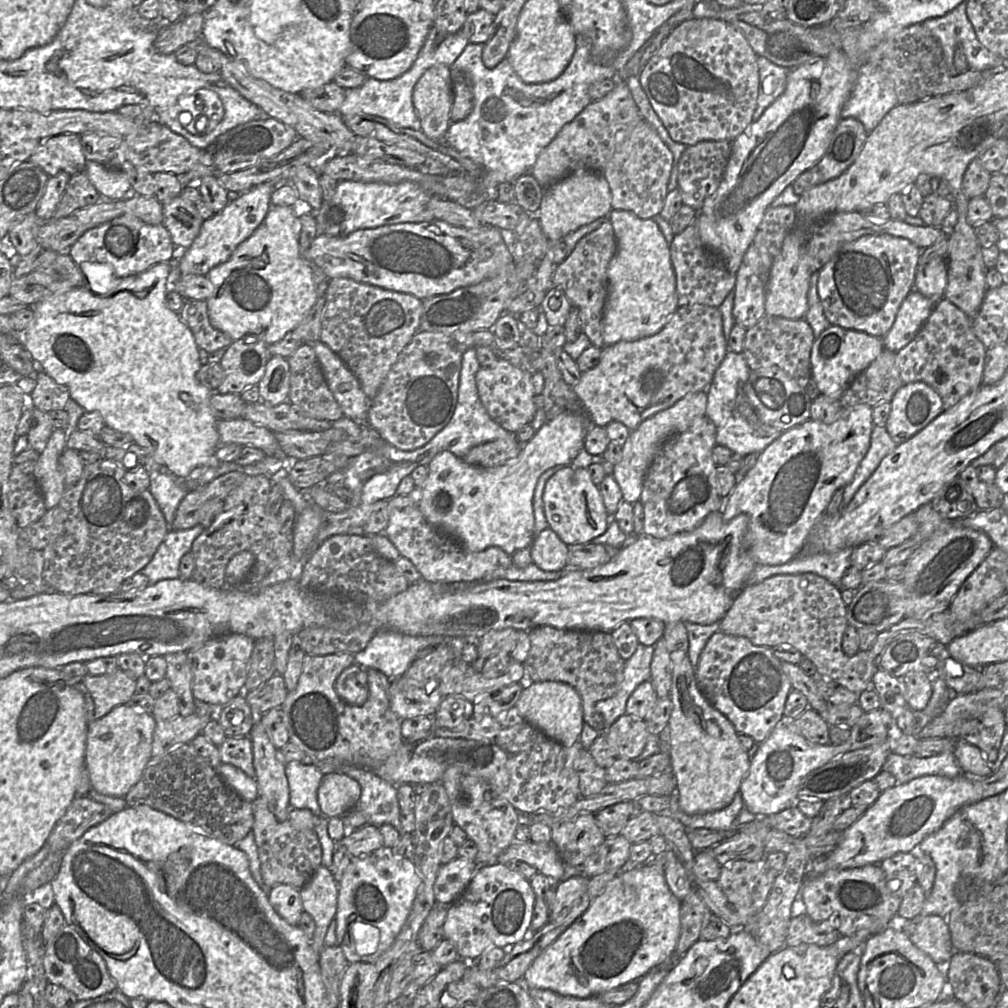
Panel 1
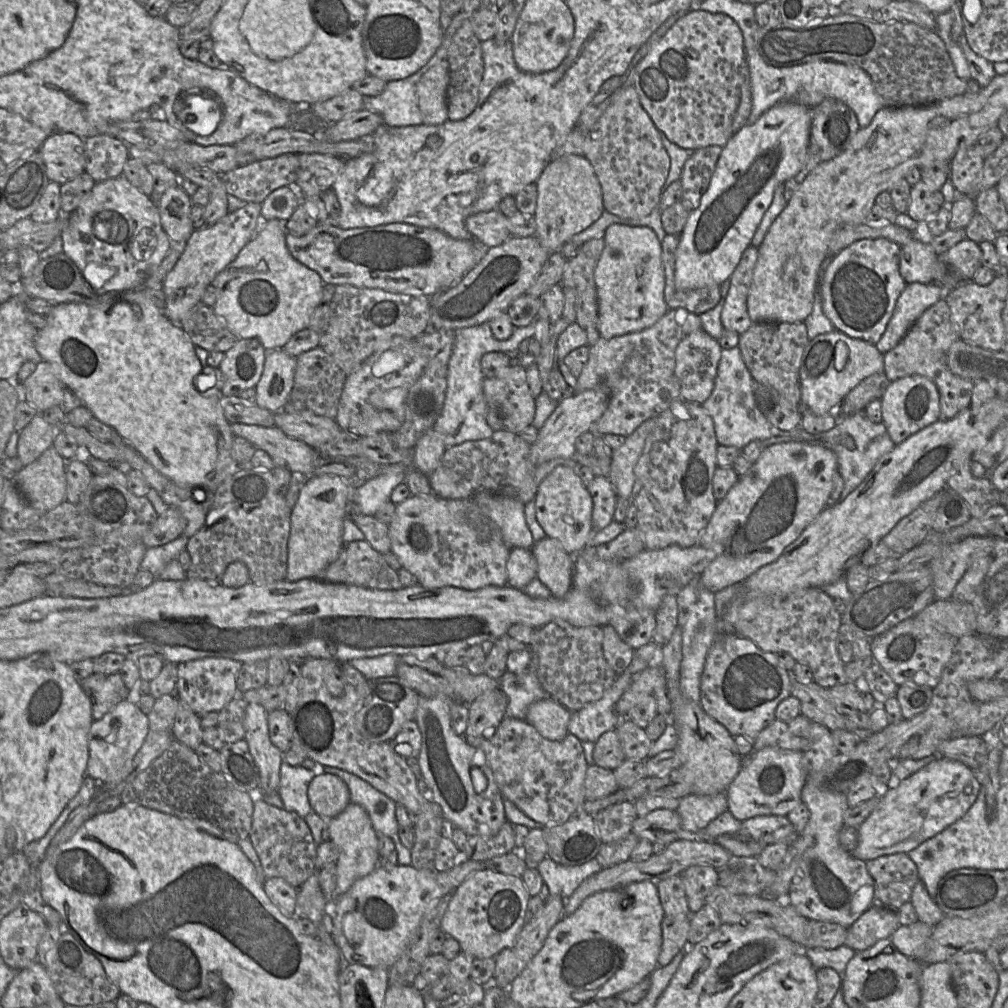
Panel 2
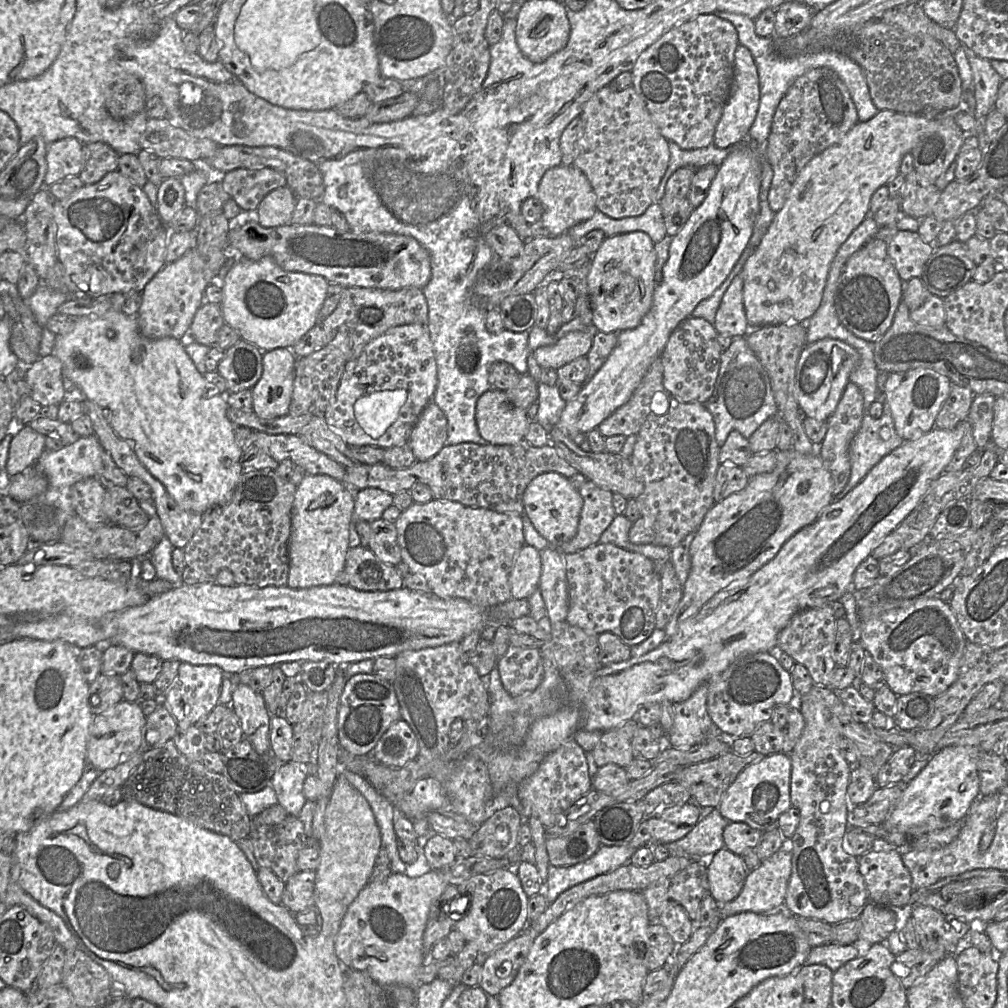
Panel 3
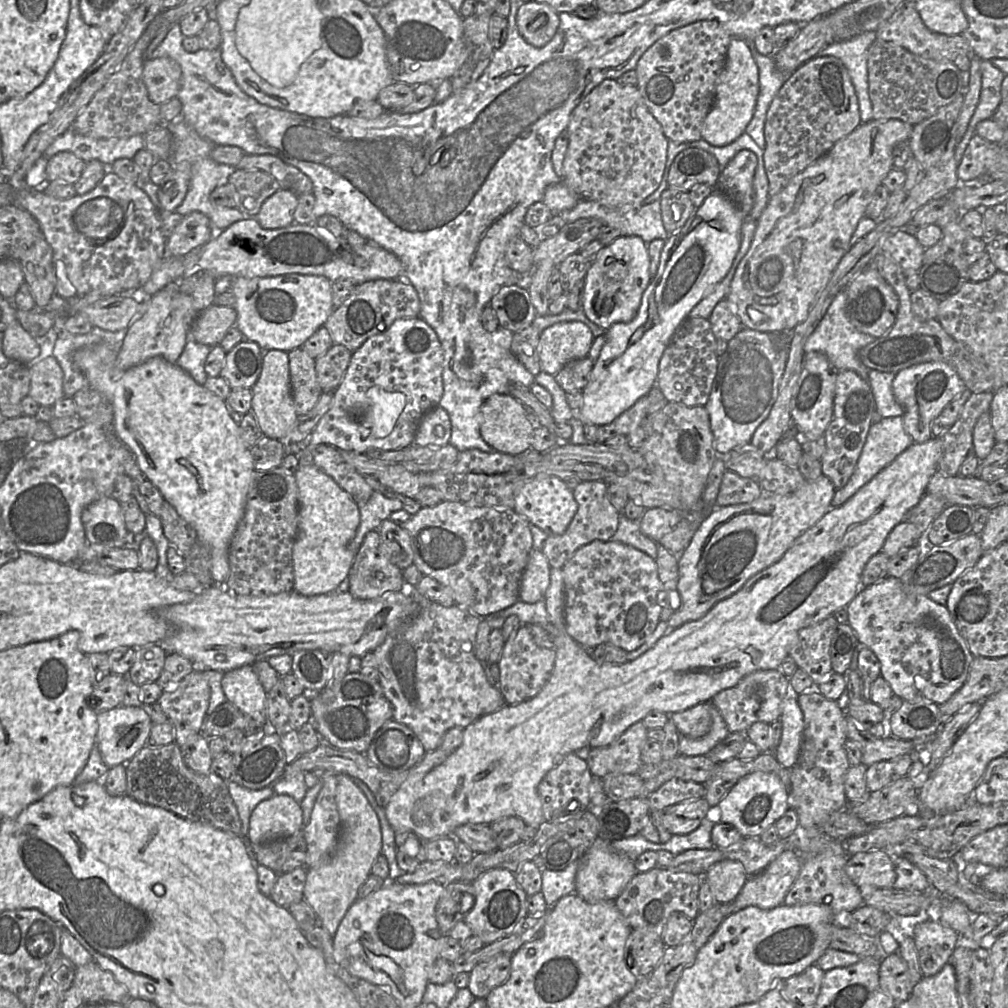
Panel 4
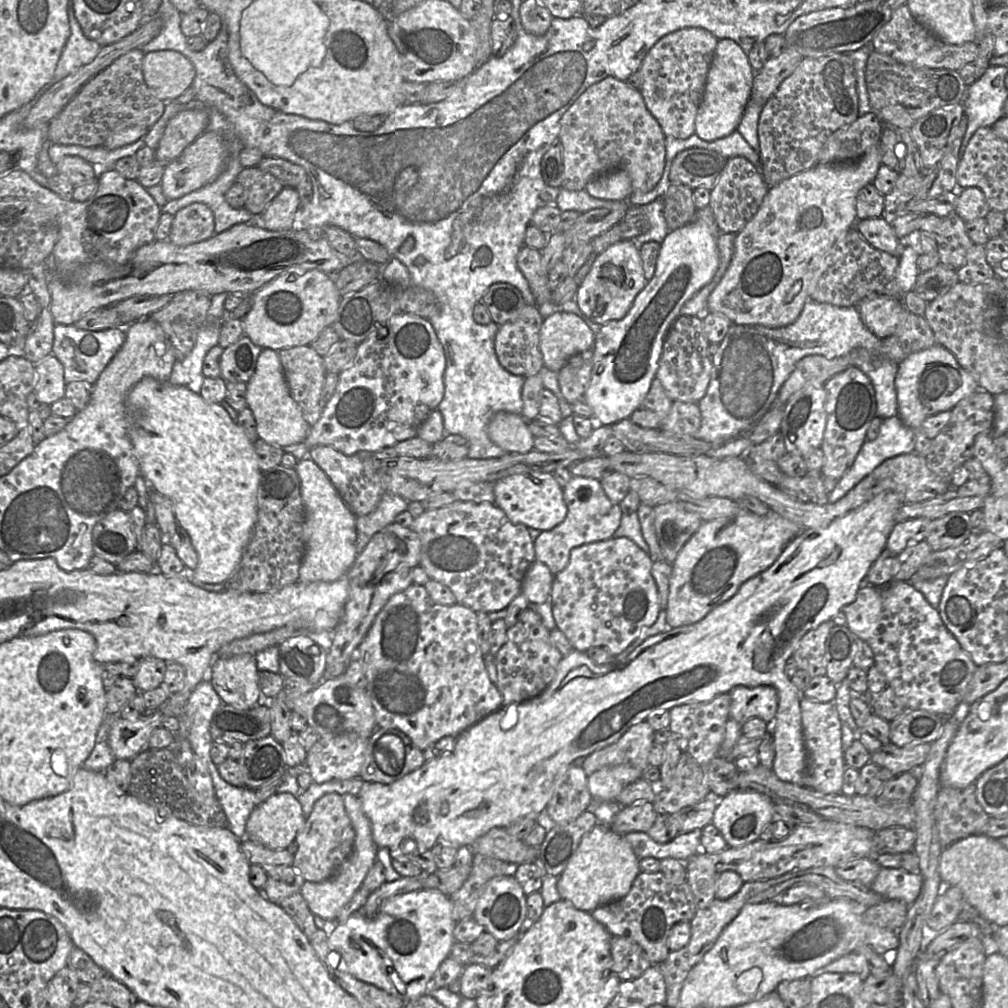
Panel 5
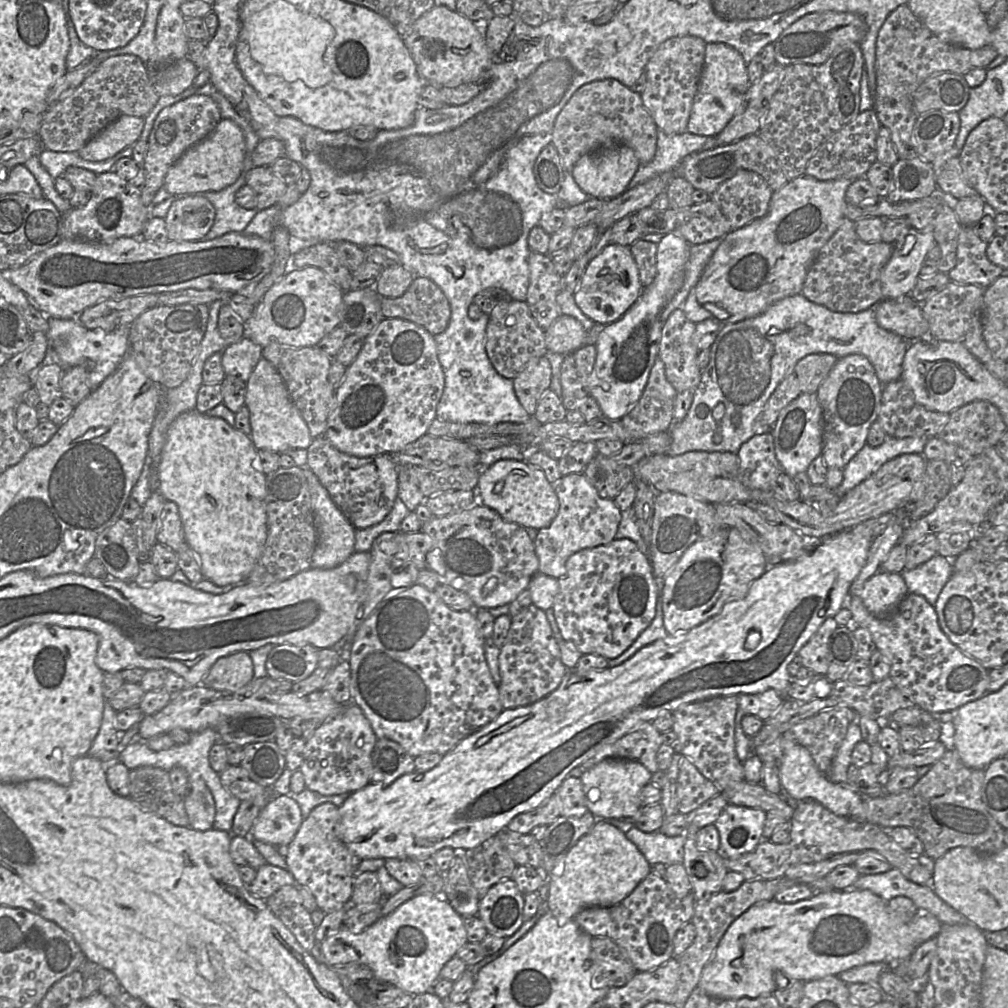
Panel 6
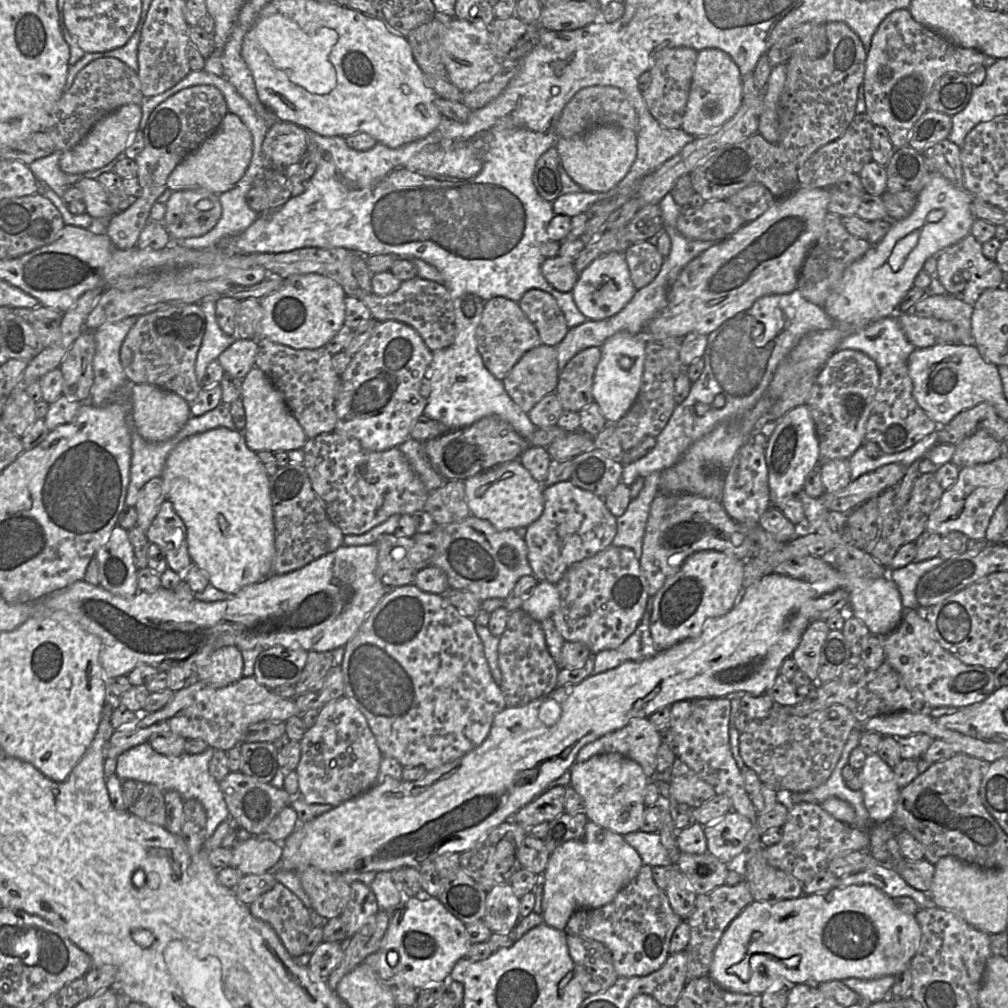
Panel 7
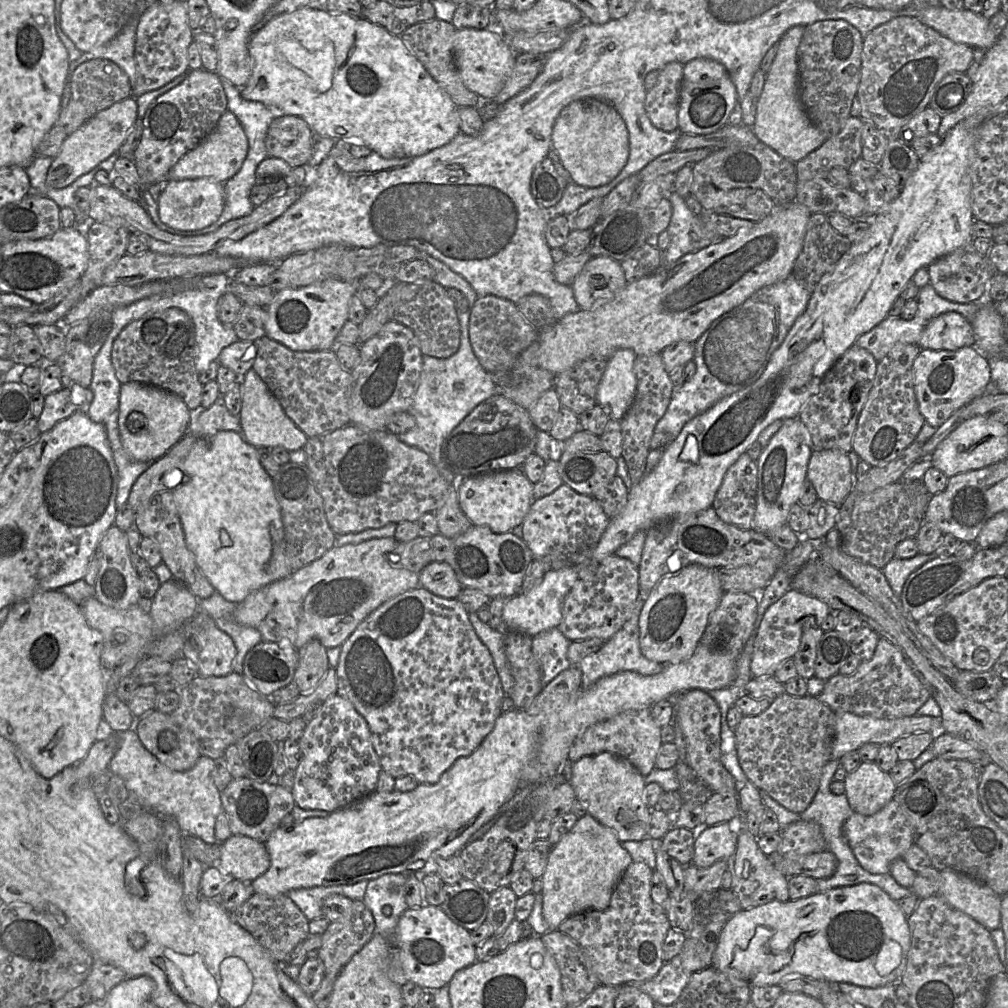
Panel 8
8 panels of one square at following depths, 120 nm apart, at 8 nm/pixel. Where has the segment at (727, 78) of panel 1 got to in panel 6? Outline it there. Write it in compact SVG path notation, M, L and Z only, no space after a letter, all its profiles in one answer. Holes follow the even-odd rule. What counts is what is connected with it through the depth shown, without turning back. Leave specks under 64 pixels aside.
M696 36L672 37L664 41L645 66L647 81L640 93L644 107L659 130L682 134L687 124L704 65L706 42Z

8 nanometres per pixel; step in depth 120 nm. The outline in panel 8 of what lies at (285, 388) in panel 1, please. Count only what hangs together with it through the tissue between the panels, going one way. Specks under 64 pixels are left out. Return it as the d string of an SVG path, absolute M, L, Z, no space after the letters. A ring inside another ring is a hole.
M250 369L242 379L242 406L239 415L241 434L252 446L259 448L283 447L288 452L303 449L307 436L285 414L282 406L260 376Z

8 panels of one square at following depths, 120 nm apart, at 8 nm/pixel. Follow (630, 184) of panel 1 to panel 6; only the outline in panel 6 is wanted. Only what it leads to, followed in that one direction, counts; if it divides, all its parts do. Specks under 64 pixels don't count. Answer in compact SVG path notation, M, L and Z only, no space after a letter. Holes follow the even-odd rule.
M609 78L584 84L572 95L555 120L552 143L560 155L564 173L571 173L582 156L611 144L628 146L635 152L640 164L649 163L656 153L657 132L658 127L644 107L641 95L618 80Z

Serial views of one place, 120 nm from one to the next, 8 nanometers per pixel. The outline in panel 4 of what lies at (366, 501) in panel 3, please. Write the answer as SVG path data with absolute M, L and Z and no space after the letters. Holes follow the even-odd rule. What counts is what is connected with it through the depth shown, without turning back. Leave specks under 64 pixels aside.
M374 491L369 500L359 507L360 523L352 541L352 549L356 553L360 548L365 535L375 530L392 512L403 508L399 499L389 498L380 492Z

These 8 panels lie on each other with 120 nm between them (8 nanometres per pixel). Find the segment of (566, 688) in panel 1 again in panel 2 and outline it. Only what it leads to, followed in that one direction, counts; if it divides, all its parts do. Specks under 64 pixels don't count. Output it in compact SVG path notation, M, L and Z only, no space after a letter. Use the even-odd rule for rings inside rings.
M552 698L532 703L526 713L526 721L543 737L553 741L561 741L569 734L570 717L571 712Z

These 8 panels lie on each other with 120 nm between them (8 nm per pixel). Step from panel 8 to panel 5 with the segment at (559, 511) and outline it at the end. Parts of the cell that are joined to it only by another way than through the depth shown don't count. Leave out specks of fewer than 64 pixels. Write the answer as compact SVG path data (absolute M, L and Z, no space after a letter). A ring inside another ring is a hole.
M572 476L563 488L563 498L567 505L567 515L563 522L551 530L541 531L534 541L536 560L547 565L553 575L567 566L573 548L614 537L623 514L620 505L607 497L600 480L594 478Z

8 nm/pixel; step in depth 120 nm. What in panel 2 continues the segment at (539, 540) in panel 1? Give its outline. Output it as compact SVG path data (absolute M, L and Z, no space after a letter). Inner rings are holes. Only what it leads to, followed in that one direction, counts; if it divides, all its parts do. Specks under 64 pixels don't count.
M550 537L534 543L531 550L538 565L538 579L550 590L552 597L564 597L572 587L574 555L567 553L558 541Z

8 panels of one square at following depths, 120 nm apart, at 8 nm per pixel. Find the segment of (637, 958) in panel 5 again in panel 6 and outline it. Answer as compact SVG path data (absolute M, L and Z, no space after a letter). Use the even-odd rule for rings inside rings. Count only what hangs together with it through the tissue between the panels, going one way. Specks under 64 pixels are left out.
M608 937L592 938L591 960L594 989L624 986L638 972L625 950Z

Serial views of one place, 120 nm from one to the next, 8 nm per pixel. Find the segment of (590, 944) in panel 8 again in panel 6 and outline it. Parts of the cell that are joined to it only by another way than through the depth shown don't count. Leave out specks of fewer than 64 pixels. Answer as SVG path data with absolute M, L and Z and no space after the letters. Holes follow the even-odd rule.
M649 873L621 902L610 907L591 907L580 911L574 921L592 937L608 937L623 948L638 972L659 967L673 956L673 939L678 929L691 922L693 893L678 897L665 879Z

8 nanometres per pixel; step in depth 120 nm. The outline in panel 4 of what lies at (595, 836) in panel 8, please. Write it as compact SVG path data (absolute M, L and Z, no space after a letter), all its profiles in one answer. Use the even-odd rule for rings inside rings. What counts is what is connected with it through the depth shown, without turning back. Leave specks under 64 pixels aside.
M597 837L592 846L578 860L574 893L587 902L614 901L637 873L634 861L625 854L616 852L610 843Z

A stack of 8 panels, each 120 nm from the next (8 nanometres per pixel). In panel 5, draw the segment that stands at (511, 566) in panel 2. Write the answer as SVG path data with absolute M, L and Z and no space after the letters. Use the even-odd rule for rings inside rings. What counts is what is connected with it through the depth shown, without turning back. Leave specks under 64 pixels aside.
M535 560L524 577L522 593L531 604L550 601L554 576L547 565Z

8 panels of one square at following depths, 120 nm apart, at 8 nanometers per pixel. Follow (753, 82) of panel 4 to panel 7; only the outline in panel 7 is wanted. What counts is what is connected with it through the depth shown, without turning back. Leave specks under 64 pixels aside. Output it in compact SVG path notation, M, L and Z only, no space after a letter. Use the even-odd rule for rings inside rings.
M716 48L698 51L682 130L694 137L701 137L719 129L740 108L743 101L742 83L740 70L729 54Z

